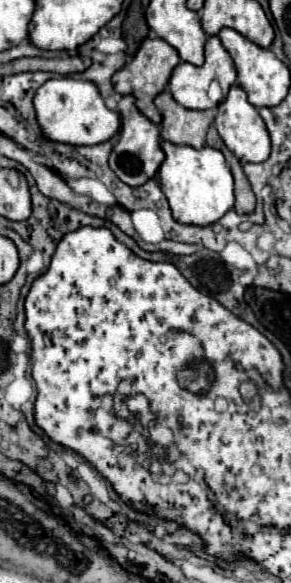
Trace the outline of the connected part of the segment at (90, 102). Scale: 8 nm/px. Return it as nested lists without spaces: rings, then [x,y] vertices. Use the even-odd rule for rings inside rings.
[[[72,77],[50,79],[36,91],[34,109],[38,125],[42,129],[42,137],[56,143],[68,143],[78,147],[98,145],[110,141],[120,129],[120,115],[104,105],[104,99],[100,97],[96,85],[90,81],[80,81]]]

